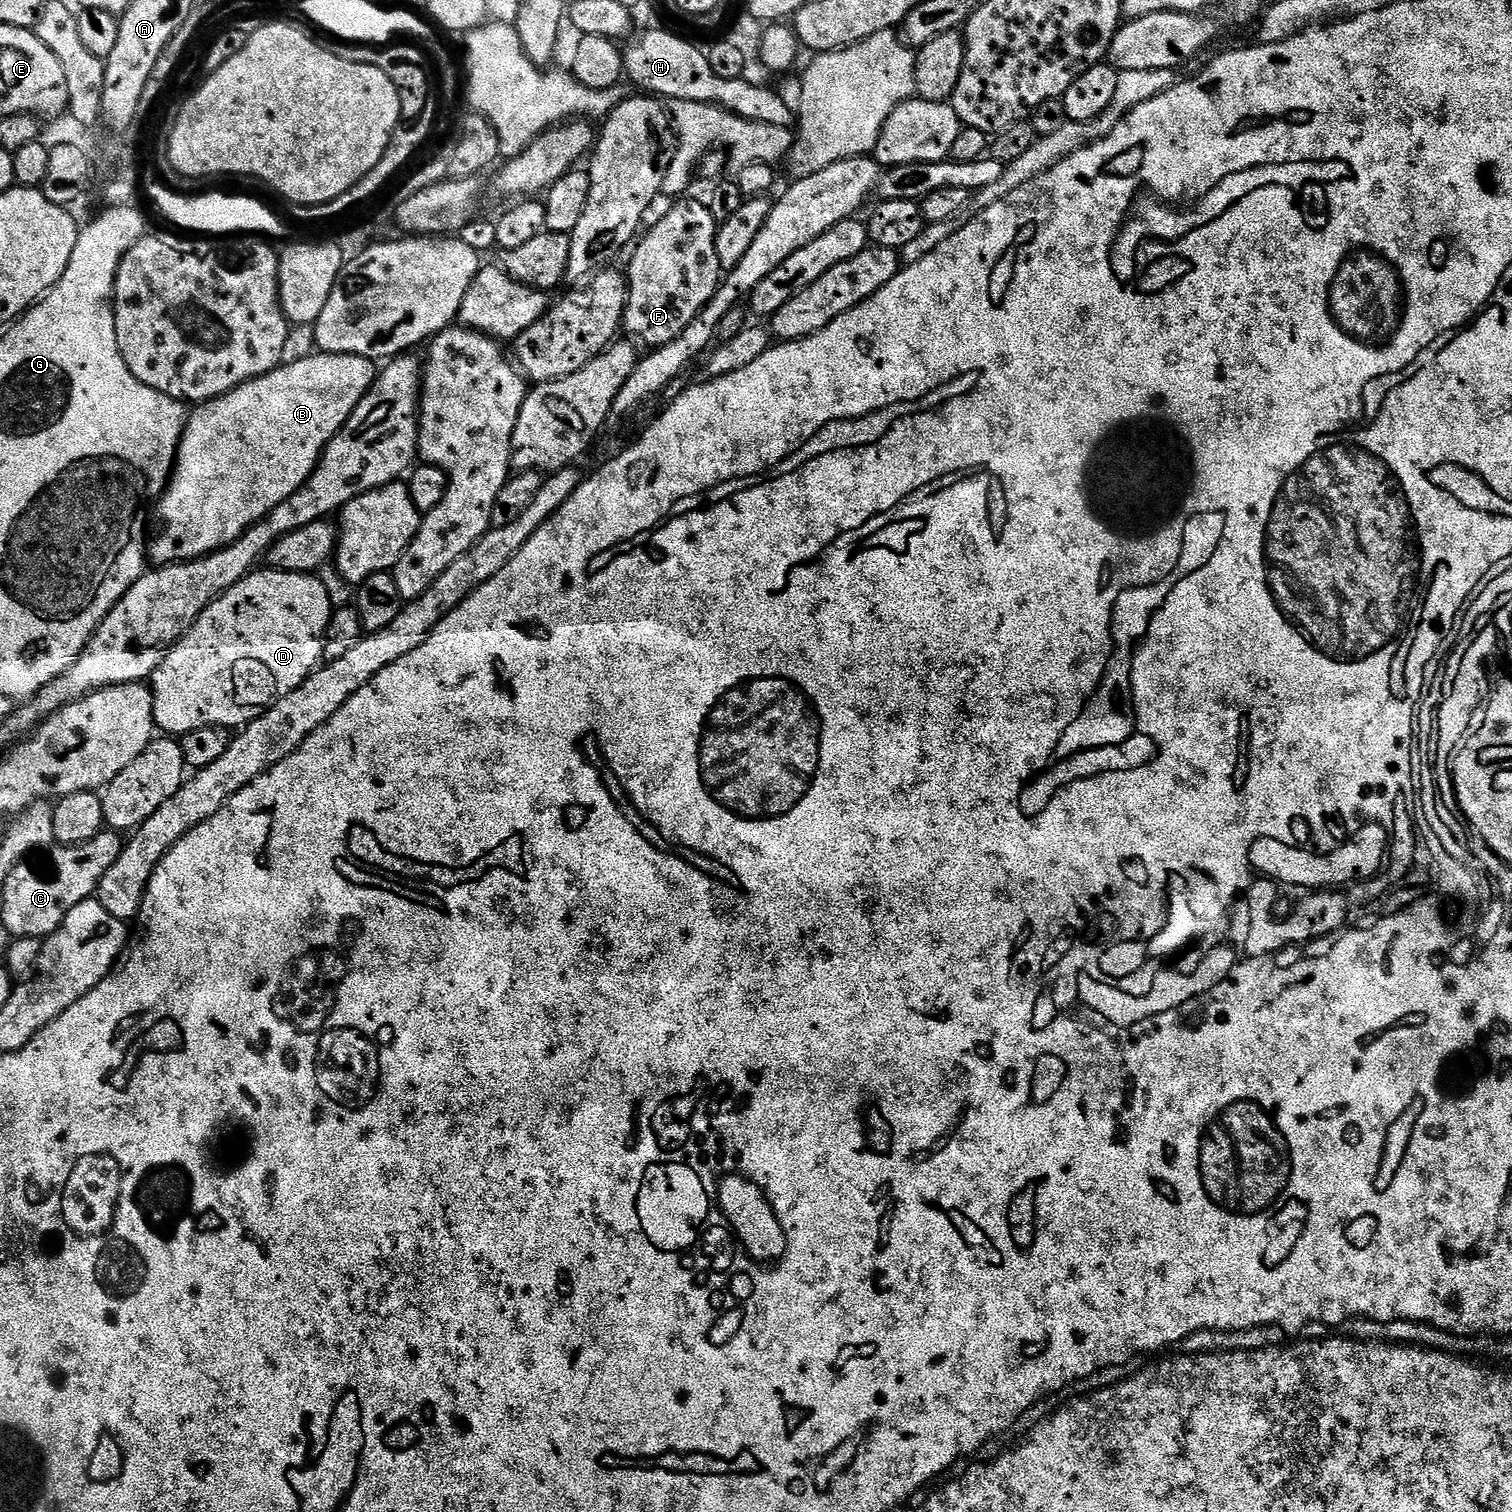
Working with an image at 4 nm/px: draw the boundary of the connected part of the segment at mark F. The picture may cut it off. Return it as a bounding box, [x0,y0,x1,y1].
[623,198,722,349]

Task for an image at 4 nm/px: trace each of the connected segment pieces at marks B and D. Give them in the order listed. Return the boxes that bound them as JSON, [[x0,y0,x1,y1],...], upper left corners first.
[[146,351,377,566],[150,570,334,738]]

